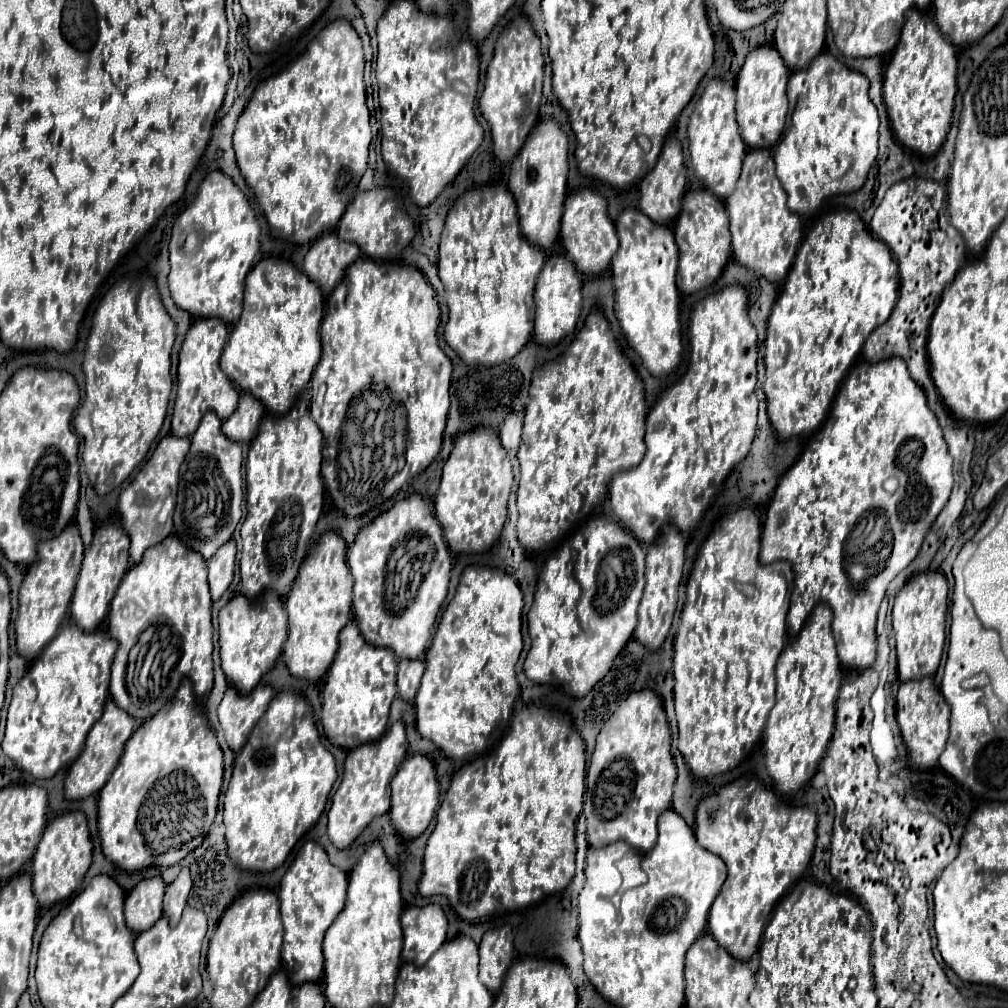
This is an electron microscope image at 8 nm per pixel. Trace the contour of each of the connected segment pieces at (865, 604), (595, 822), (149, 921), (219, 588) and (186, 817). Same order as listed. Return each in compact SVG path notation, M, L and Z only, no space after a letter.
M899 357L861 363L847 373L829 419L811 437L795 465L781 477L765 513L759 559L763 565L789 561L795 573L795 589L787 615L789 635L799 633L813 607L825 601L833 609L835 645L841 663L853 669L865 669L873 663L879 605L889 583L915 559L927 529L947 503L953 487L951 465L953 459L935 413Z
M651 689L631 693L603 725L591 755L583 807L589 845L603 847L623 839L641 853L649 851L657 841L657 817L671 807L675 779L671 731L661 699Z
M159 875L139 881L127 893L125 921L133 933L141 933L149 929L163 915L163 907L161 907L163 895L165 895L165 883Z
M229 539L225 545L221 545L215 553L215 557L211 557L207 561L209 567L209 587L211 587L211 597L213 601L217 601L227 587L233 581L233 571L235 571L235 541Z
M183 679L177 693L129 737L123 755L99 793L99 837L103 855L123 871L137 871L149 865L175 865L201 845L215 813L223 785L223 751L213 729L203 719L189 679Z

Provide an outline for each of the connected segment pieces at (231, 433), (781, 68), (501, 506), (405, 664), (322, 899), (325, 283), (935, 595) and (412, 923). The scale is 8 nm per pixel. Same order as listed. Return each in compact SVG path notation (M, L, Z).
M241 393L235 413L223 421L223 433L237 443L249 443L257 435L259 421L265 413L265 405L251 397L251 393Z
M759 45L745 57L745 63L737 75L737 123L747 147L769 149L779 141L787 115L787 79L789 69L783 65L779 53L775 53L775 47Z
M483 427L455 437L453 451L443 465L441 485L435 495L435 517L445 541L457 553L483 553L501 535L507 519L507 499L513 485L513 471L497 429Z
M403 659L397 663L397 693L401 695L401 699L405 699L405 701L415 699L423 673L425 673L423 659L413 659L413 661Z
M307 841L299 853L295 855L291 867L281 879L279 901L281 901L281 917L283 917L283 967L289 973L289 979L299 983L305 981L321 981L323 979L323 935L337 917L339 909L345 905L347 895L347 873L335 867L325 849L319 843Z
M327 233L319 237L319 241L313 241L305 255L303 269L321 287L321 291L329 295L343 279L343 269L359 259L359 255L357 245L339 241L333 233Z
M943 571L917 573L897 593L893 603L893 635L897 649L897 673L901 681L921 679L937 671L945 643L947 595L949 583Z
M439 905L407 907L401 915L403 961L425 965L447 939L447 917Z

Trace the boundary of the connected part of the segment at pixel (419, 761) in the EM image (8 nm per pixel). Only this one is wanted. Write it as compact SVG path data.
M421 753L407 755L399 765L393 781L391 781L391 823L403 839L413 839L421 835L429 823L433 821L439 807L439 783L435 775L435 765Z

